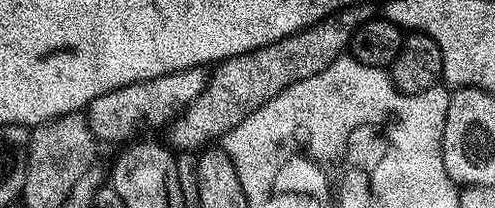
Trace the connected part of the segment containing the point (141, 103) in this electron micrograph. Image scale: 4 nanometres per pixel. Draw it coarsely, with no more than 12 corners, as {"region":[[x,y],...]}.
{"region":[[182,69],[93,99],[96,142],[170,126],[204,93],[208,70]]}

